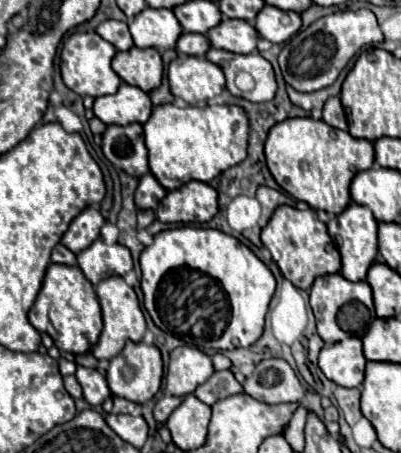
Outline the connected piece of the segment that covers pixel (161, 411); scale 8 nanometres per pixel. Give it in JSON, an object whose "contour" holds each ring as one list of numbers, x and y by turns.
{"contour":[[164,394,164,396,156,402,156,406,154,406,154,420,160,422,160,424,164,424,166,418,170,416,170,412,172,412,180,402,182,402,180,398,170,396,170,394]]}

